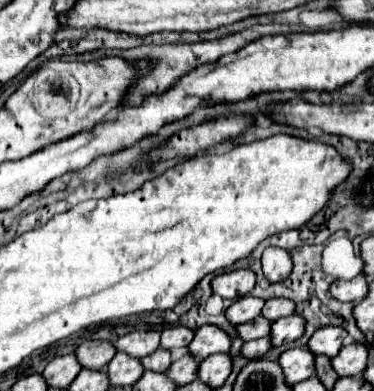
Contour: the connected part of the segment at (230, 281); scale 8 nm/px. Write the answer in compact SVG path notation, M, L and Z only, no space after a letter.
M240 268L240 270L232 270L232 272L214 276L212 290L214 290L214 294L218 294L222 298L236 300L240 296L250 294L254 284L256 284L256 274L250 268Z

